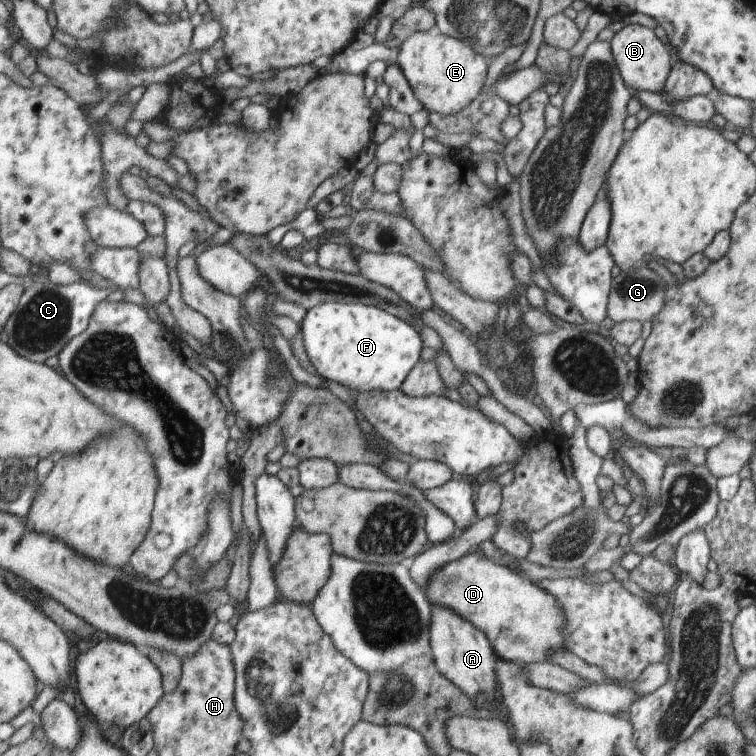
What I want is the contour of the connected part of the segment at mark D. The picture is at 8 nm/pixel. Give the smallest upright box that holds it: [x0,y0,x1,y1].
[424,549,565,665]

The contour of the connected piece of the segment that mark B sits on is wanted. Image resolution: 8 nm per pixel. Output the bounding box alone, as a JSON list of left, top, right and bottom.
[609,24,672,94]

